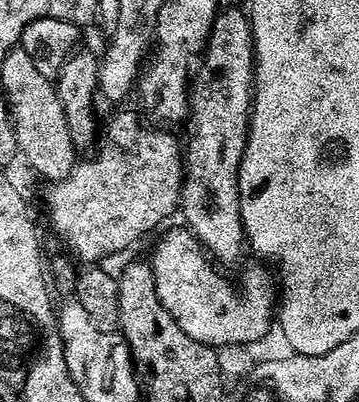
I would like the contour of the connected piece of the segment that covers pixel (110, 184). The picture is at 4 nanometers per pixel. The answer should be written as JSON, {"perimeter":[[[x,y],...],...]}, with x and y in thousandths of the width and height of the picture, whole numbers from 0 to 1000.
{"perimeter":[[[351,271],[301,301],[301,313],[287,313],[284,328],[273,341],[273,358],[265,363],[256,400],[214,398],[212,413],[170,450],[148,450],[131,463],[134,483],[123,490],[123,510],[134,517],[134,550],[145,557],[145,570],[170,590],[173,597],[189,600],[201,617],[201,629],[212,639],[226,639],[234,654],[279,654],[287,639],[312,639],[320,629],[345,622],[362,612],[379,595],[435,567],[479,525],[493,522],[501,498],[504,455],[510,450],[510,373],[507,356],[468,326],[446,321],[407,321],[390,316],[390,296],[379,279]]]}

